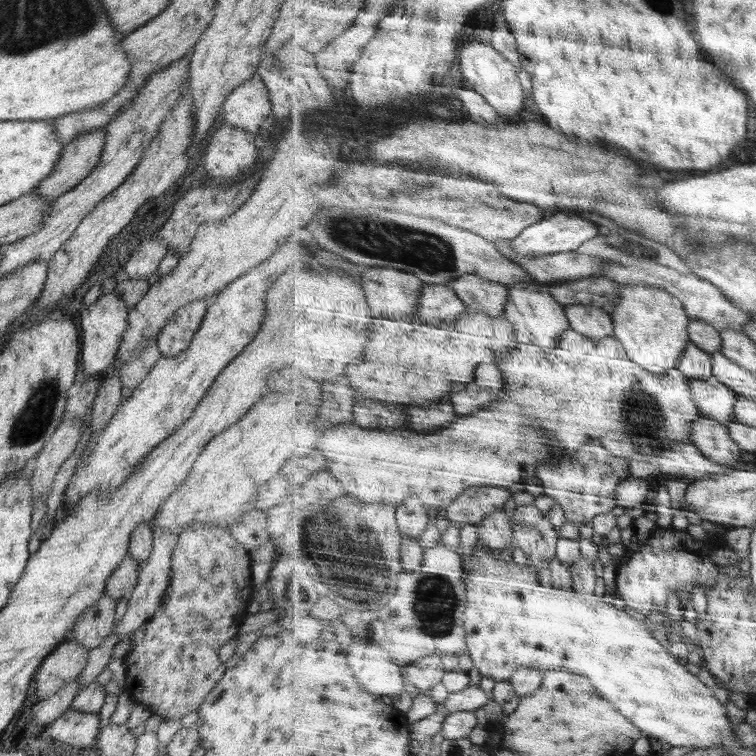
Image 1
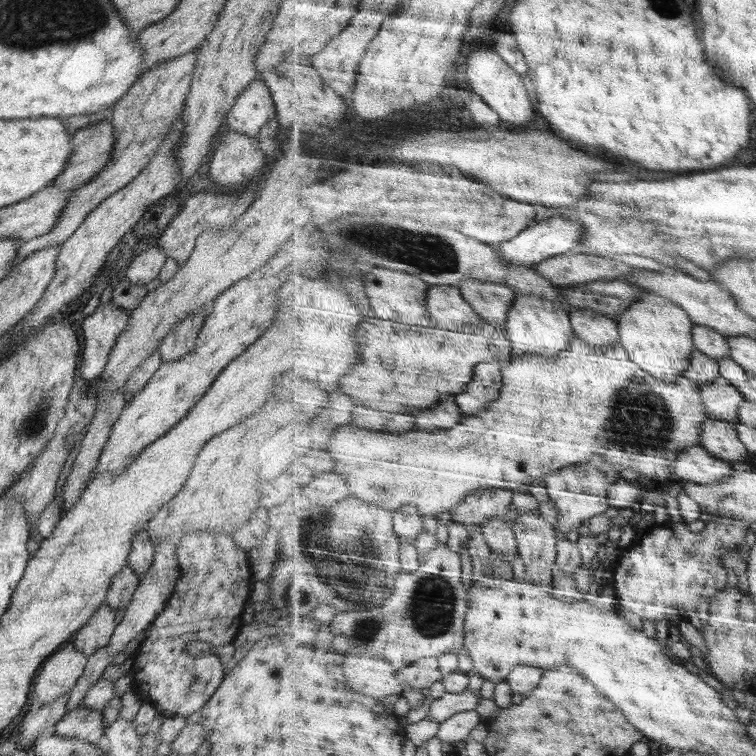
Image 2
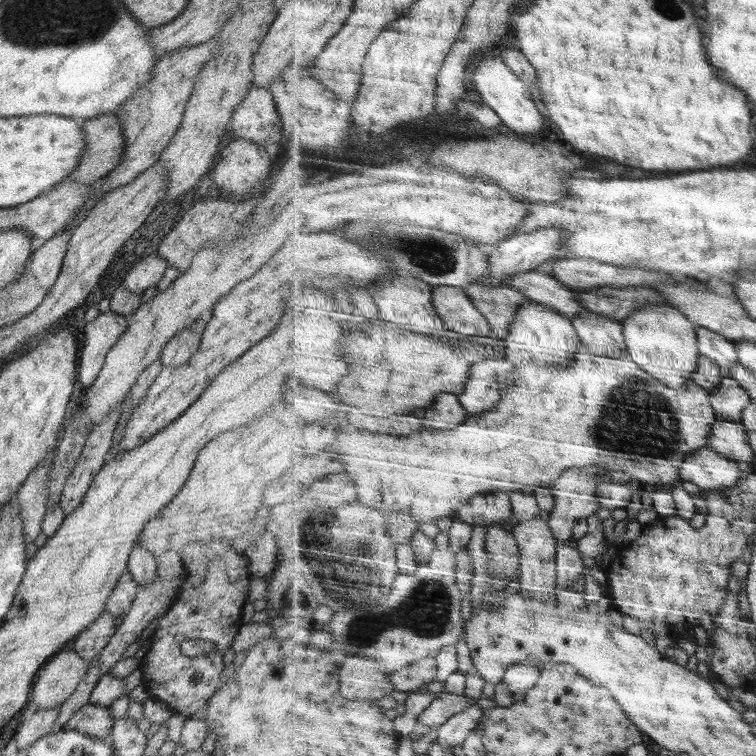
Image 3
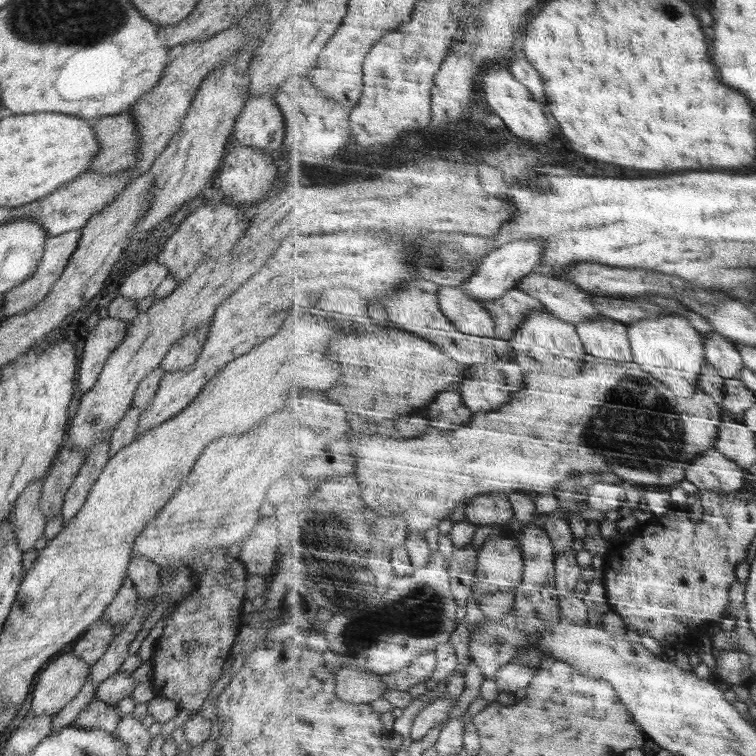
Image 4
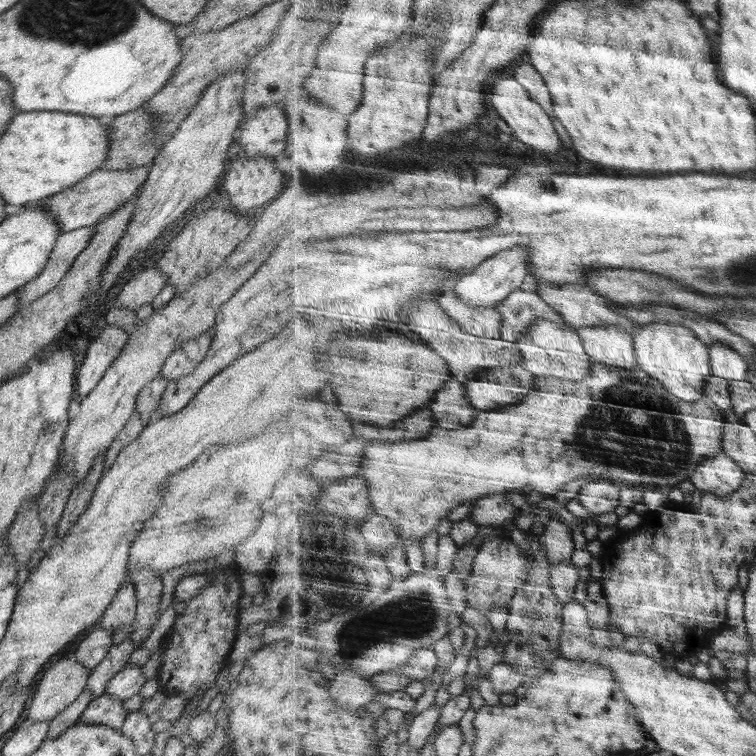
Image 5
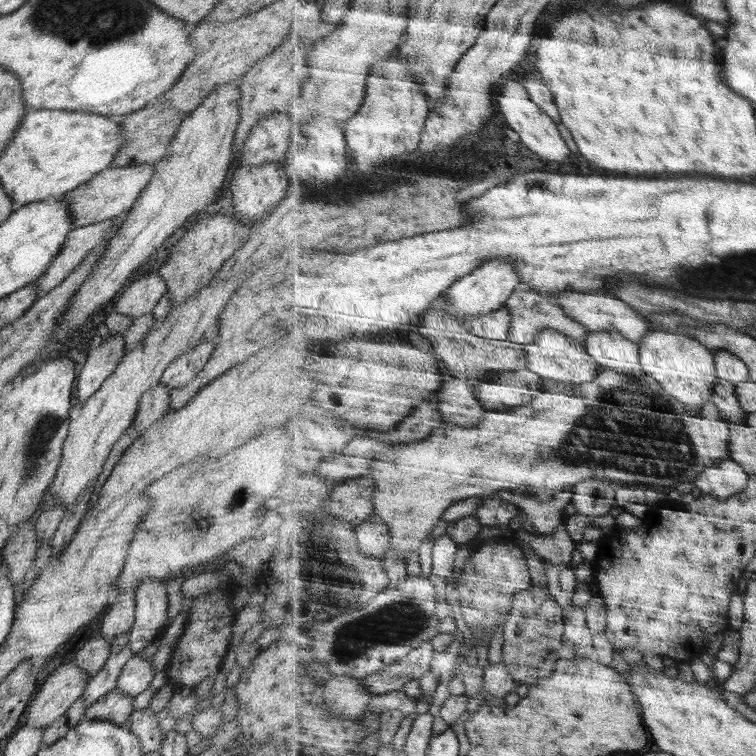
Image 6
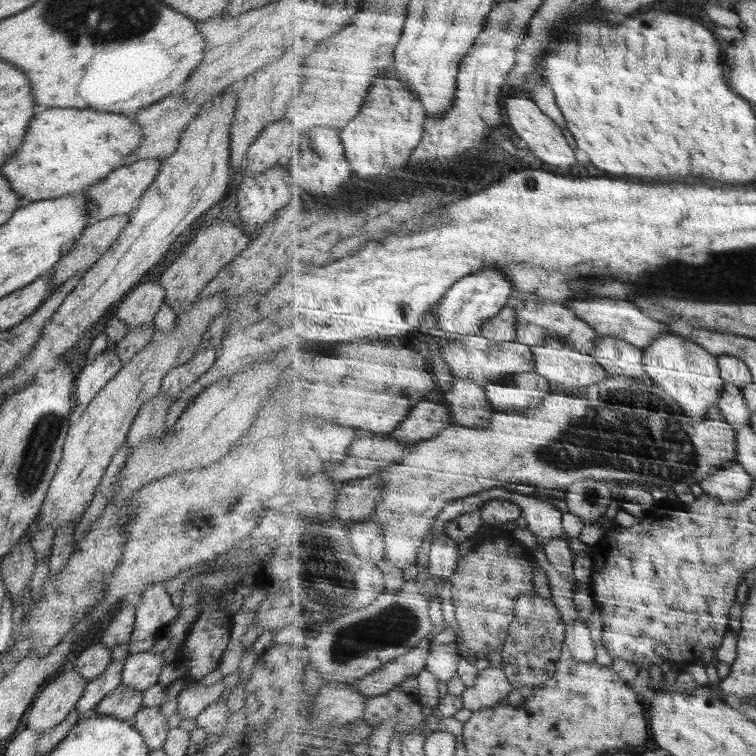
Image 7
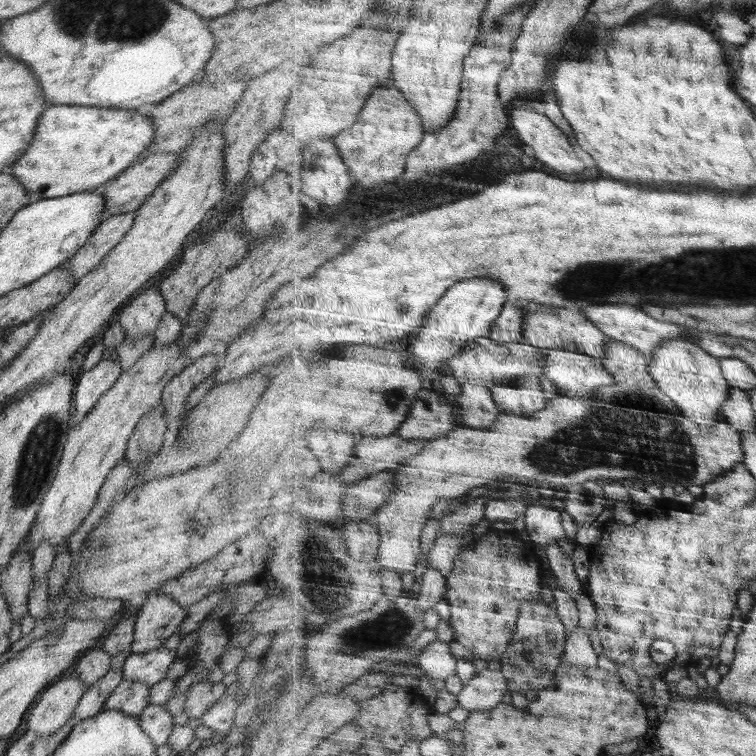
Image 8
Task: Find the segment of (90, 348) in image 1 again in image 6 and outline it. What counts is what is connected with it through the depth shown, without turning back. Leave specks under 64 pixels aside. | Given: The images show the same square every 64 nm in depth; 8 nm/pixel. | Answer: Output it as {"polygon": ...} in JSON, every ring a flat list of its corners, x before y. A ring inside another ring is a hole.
{"polygon":[[111,334,98,347,89,350,86,363,78,374,76,390,80,402,89,401,100,388,100,384,116,370,124,354,124,335]]}

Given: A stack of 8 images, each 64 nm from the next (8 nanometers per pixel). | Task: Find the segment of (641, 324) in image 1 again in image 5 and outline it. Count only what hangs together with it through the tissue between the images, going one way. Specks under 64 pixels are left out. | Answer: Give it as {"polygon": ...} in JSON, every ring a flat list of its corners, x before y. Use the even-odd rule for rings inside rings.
{"polygon":[[644,324,634,332,636,356,642,369,661,380,671,394,696,403,707,396,708,380,712,378,711,347,686,324]]}

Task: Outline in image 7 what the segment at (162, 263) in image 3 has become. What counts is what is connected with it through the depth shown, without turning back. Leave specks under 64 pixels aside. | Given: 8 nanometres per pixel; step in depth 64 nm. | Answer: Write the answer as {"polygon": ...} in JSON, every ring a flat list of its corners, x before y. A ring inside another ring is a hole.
{"polygon":[[159,280,140,282,119,301,116,316,124,320,130,330,154,324,154,316,165,303,165,296,166,290]]}

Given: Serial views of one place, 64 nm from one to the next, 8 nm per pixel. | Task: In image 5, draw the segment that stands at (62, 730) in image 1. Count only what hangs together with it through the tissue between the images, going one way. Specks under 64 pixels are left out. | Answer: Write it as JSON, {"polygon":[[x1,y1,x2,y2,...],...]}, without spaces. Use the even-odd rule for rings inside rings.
{"polygon":[[104,693,95,699,92,698,78,722,89,725,102,724,120,730,128,713,122,700]]}

